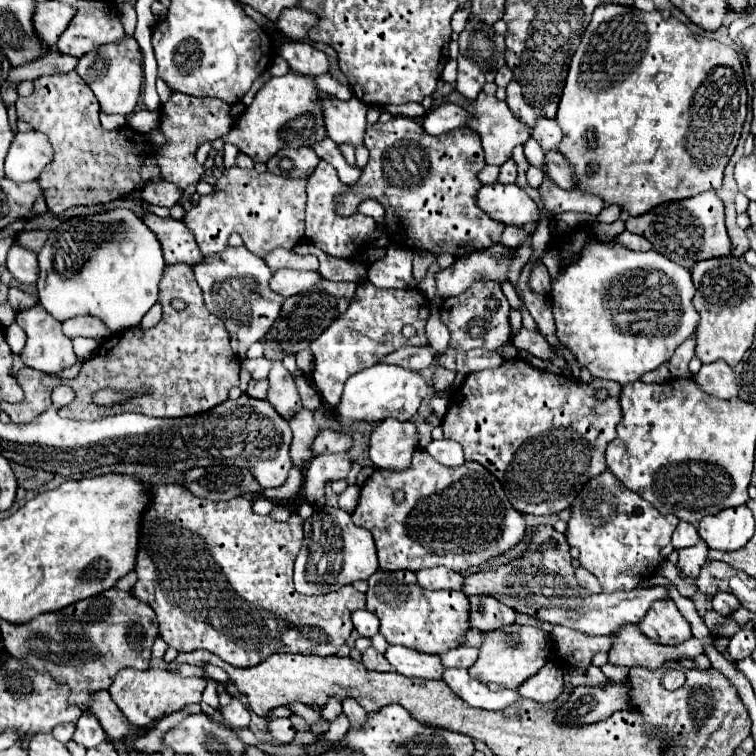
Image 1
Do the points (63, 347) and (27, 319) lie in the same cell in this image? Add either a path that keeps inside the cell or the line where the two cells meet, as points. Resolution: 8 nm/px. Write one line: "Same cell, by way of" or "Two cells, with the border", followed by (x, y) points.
Same cell, by way of (44, 336)

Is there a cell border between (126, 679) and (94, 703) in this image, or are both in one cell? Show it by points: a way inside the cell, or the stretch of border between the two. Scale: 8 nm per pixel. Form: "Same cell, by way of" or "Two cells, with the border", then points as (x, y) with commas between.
Two cells, with the border (109, 689), (113, 702), (117, 704), (119, 710), (123, 712), (125, 718), (131, 724), (133, 724), (133, 726), (138, 727), (140, 730)

